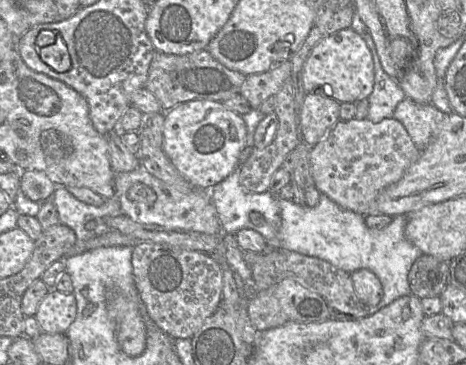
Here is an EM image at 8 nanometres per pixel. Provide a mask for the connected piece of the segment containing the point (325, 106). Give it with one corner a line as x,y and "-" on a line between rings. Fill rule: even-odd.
306,93
299,111
300,141
314,146
340,120
340,104
332,97

